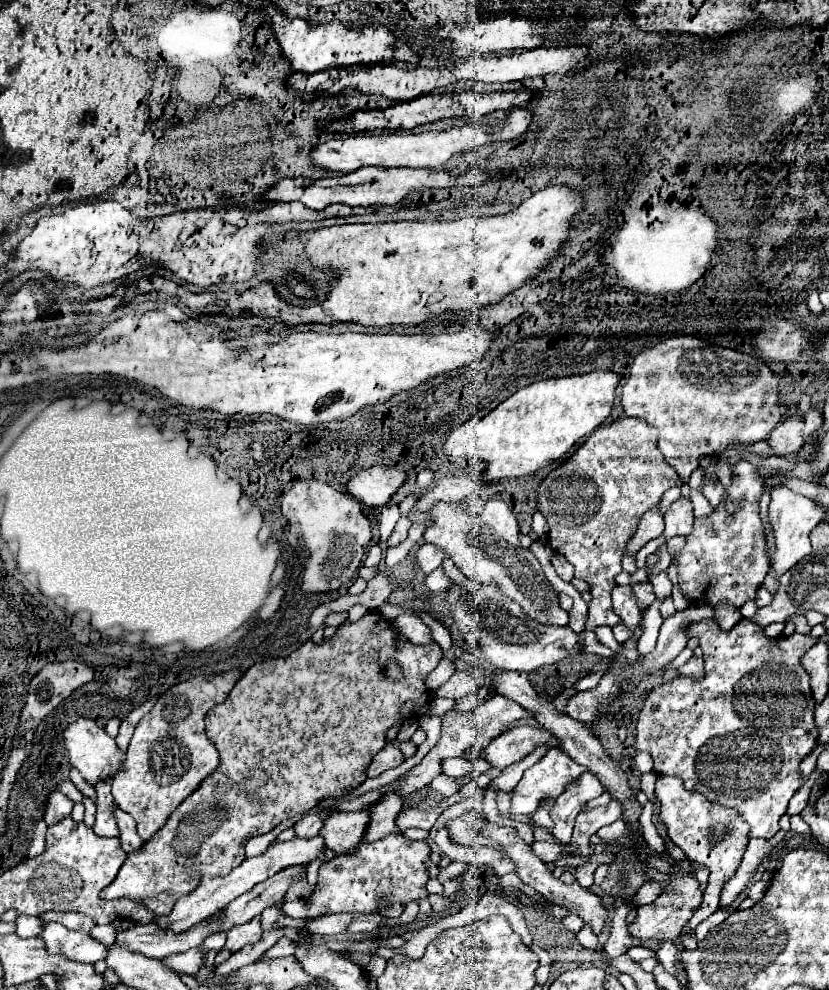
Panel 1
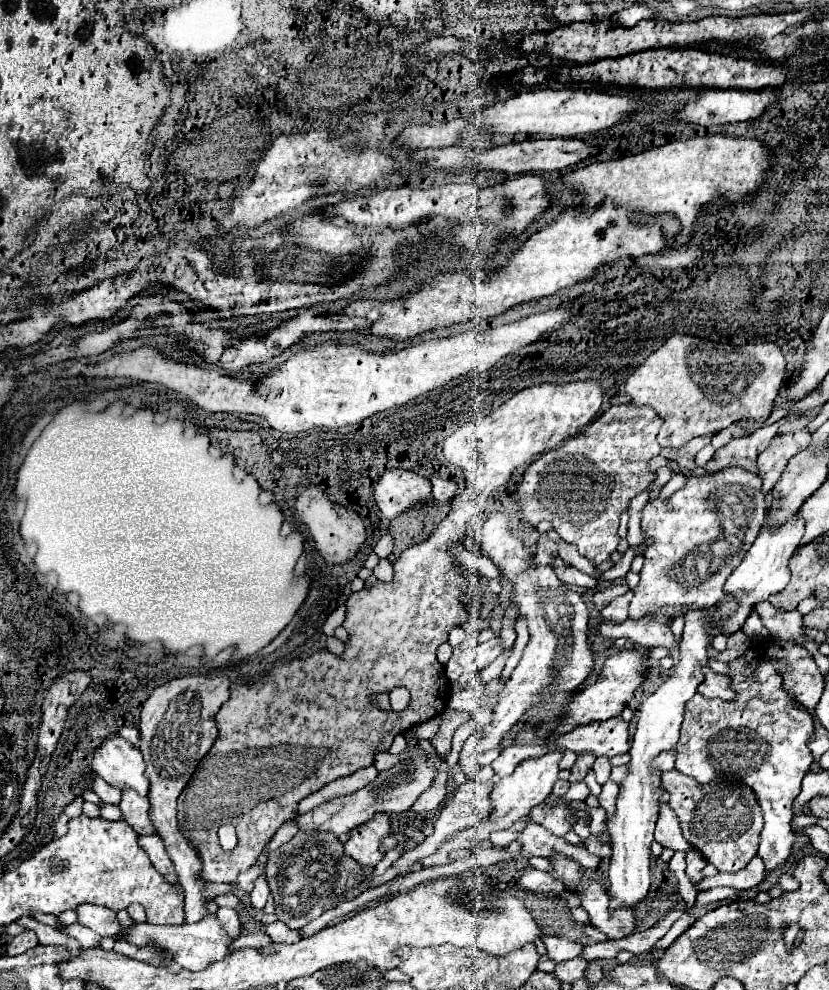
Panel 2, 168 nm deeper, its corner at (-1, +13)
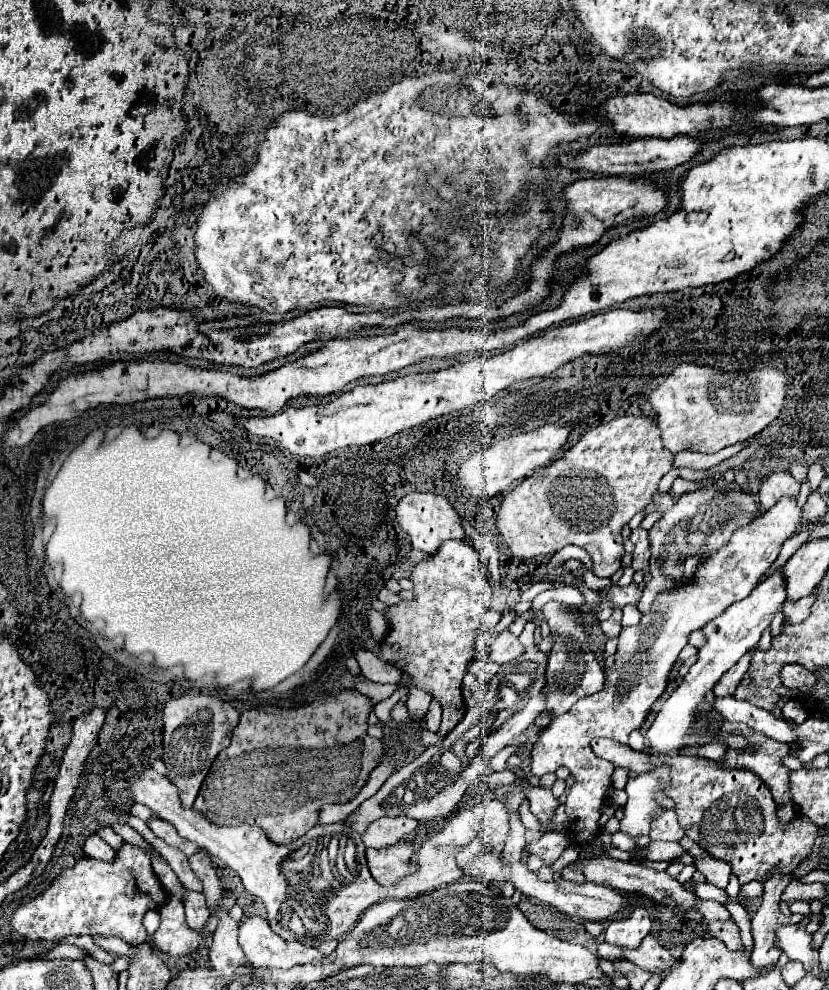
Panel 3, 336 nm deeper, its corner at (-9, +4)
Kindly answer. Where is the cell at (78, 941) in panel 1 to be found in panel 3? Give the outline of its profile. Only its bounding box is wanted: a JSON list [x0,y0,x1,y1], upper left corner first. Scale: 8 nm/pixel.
[238,917,328,969]

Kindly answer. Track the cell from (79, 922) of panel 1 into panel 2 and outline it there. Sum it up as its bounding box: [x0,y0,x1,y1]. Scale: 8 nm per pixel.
[76,904,126,940]

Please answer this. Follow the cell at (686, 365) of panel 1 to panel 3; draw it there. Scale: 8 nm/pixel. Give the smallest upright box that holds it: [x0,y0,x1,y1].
[648,363,788,453]

